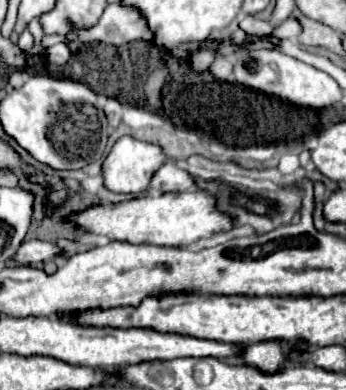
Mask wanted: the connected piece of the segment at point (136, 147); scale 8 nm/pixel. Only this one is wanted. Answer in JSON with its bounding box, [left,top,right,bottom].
[102,137,166,193]

